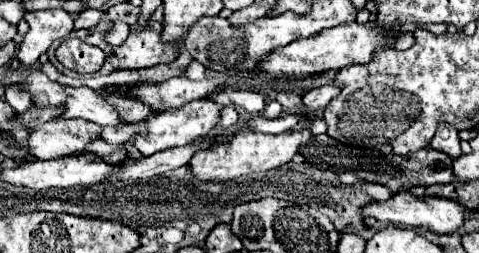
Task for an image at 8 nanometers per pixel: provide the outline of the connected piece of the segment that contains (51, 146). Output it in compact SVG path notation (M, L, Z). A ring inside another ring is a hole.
M51 119L43 127L33 129L29 137L29 153L35 159L57 159L65 155L83 153L83 149L97 141L101 125L85 119Z

